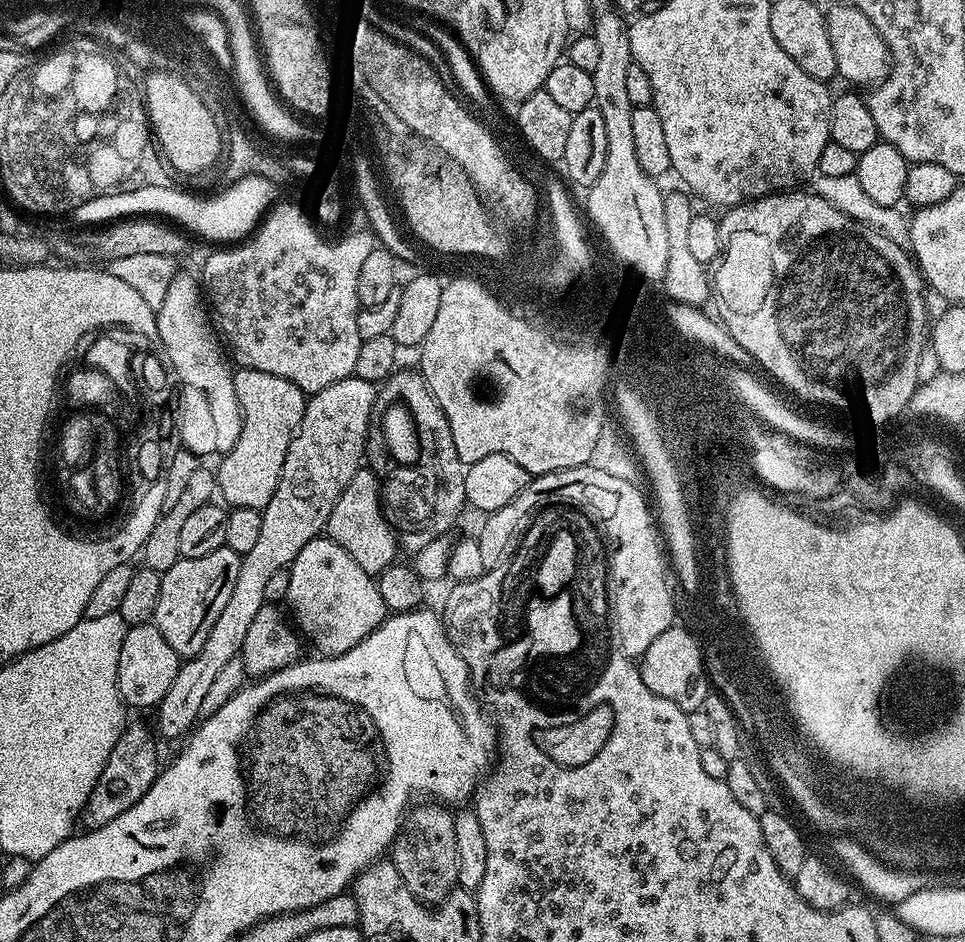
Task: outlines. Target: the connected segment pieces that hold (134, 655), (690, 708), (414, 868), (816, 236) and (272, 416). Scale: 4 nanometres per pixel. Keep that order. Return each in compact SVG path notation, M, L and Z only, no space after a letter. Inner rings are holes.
M155 623L131 625L126 638L122 638L122 650L118 654L118 682L116 685L120 699L129 709L155 709L156 705L162 702L162 698L166 698L166 690L170 690L170 685L178 675L181 663L182 658L174 650L174 646L170 646L170 642L166 642L166 638L162 638L162 630L158 630Z
M662 630L654 642L639 657L638 667L642 682L658 694L658 698L666 698L674 702L682 711L692 714L694 710L703 709L704 699L710 695L710 679L705 671L704 655L701 643L695 635L685 631Z
M417 803L409 807L396 839L392 841L390 859L398 874L402 874L406 890L410 890L410 894L414 894L417 900L429 906L435 906L445 900L449 892L457 887L458 846L454 842L452 818L453 813L443 803Z
M785 190L771 196L760 196L757 200L727 209L723 213L724 217L719 217L722 251L718 263L710 272L715 299L718 298L724 303L720 308L719 319L734 340L749 353L751 359L760 363L786 391L793 392L798 399L809 400L812 404L825 404L826 407L837 408L840 412L857 412L868 424L875 419L887 419L888 416L894 420L903 417L911 396L920 384L919 363L930 344L930 318L928 320L928 304L924 301L926 281L920 275L920 269L916 267L913 257L905 249L890 242L890 238L862 222L852 220L842 214L842 210L834 210L830 202L826 202L815 192L800 191L804 190Z
M237 367L232 373L232 381L240 403L240 433L238 442L234 442L229 452L223 453L220 468L215 469L218 492L221 497L224 495L223 503L232 508L262 510L270 498L274 498L293 431L304 417L306 393L294 386L294 382L262 370Z

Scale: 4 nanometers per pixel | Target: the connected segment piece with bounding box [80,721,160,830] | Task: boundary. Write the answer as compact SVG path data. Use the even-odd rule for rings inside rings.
M131 721L125 727L118 742L114 744L110 757L106 760L102 774L99 775L95 786L88 795L84 811L81 812L80 822L85 829L102 827L145 796L146 790L150 788L160 773L158 752L151 735L153 736L151 729L148 730L140 722L132 723Z

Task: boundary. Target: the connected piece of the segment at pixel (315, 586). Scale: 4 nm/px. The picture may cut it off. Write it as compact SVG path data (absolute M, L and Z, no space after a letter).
M317 538L306 542L292 560L287 574L287 611L303 639L307 643L309 640L320 656L342 654L385 619L386 609L375 579L333 540Z

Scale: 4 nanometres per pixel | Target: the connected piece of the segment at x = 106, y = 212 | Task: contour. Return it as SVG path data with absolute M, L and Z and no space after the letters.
M248 175L233 180L224 187L228 188L213 196L195 196L194 193L183 192L175 186L142 186L142 190L126 190L126 194L106 194L102 198L94 198L76 208L74 219L80 224L104 226L125 218L163 218L175 222L189 233L192 231L204 240L239 242L252 235L256 225L263 220L264 213L272 207L274 184L266 177Z

